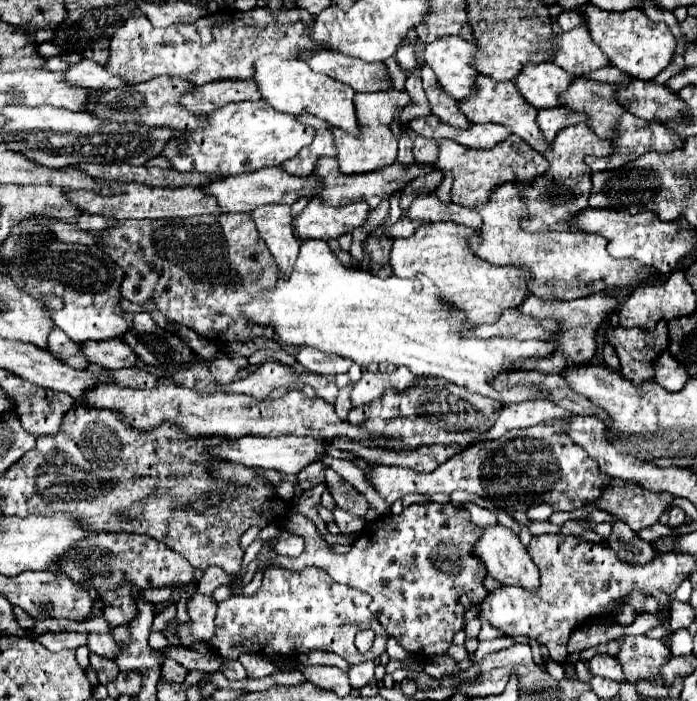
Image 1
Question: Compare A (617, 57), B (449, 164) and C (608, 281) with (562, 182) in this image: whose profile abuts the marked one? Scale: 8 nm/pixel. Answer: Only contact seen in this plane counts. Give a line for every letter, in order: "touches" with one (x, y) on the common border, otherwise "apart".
A: apart
B: touches (538, 176)
C: touches (527, 216)

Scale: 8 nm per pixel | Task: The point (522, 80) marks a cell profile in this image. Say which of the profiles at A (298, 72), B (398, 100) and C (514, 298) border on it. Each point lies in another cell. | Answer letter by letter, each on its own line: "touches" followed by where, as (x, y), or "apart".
A: apart
B: apart
C: apart

